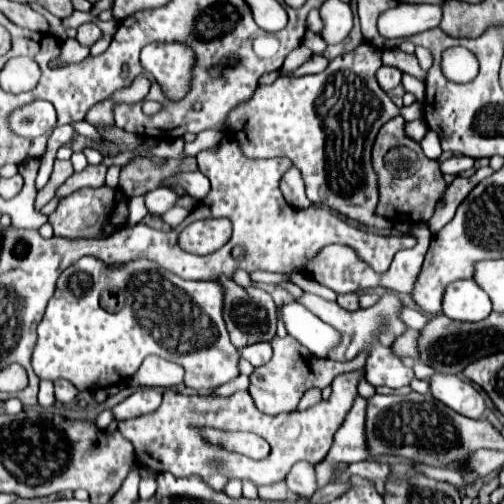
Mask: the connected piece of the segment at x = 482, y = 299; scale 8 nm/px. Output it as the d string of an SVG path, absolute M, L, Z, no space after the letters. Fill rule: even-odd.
M459 280L448 285L444 293L442 313L454 321L482 321L492 311L490 297L472 281Z

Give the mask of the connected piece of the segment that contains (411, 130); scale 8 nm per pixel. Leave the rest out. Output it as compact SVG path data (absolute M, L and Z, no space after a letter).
M418 119L418 121L412 121L412 123L408 123L408 125L406 125L406 131L408 131L408 135L410 135L412 139L420 141L420 139L426 135L428 127L426 127L424 119Z

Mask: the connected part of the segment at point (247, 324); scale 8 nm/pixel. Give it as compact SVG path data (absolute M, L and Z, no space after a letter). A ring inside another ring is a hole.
M216 277L216 283L224 289L224 321L230 333L230 341L242 349L252 343L272 341L276 335L276 303L260 287L240 287L230 277Z

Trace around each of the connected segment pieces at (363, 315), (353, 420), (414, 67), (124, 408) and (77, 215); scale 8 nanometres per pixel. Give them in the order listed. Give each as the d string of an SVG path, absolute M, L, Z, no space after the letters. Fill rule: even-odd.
M304 293L298 299L304 307L308 307L316 317L320 317L324 323L332 325L338 333L340 333L340 345L333 349L328 358L334 361L349 361L354 359L358 353L366 353L366 379L378 387L378 385L386 385L390 389L400 389L410 385L410 381L414 379L414 371L410 367L406 367L392 351L390 345L392 341L402 335L406 331L406 325L398 319L398 309L402 307L400 299L396 293L386 293L380 297L380 301L370 307L370 309L358 309L358 311L346 311L342 309L338 303L330 303L318 295L312 293Z
M356 397L352 409L348 411L344 423L334 435L334 443L330 447L330 453L324 461L316 465L318 473L318 487L328 485L328 477L332 475L332 469L336 463L356 463L364 461L368 457L366 451L366 437L364 437L364 419L366 419L366 399Z
M400 49L382 51L382 61L384 61L384 65L392 65L392 67L396 67L400 71L406 71L406 73L418 77L420 81L424 81L424 77L426 77L426 73L418 67L416 56L404 53Z
M140 387L128 399L124 399L116 407L112 407L112 415L114 415L114 421L134 419L134 417L156 411L160 407L160 403L162 403L160 389L156 389L156 387L150 387L150 389Z
M100 187L100 189L80 189L60 201L58 209L48 217L54 227L56 237L66 239L94 239L110 237L116 229L126 227L128 223L128 197L122 189Z

